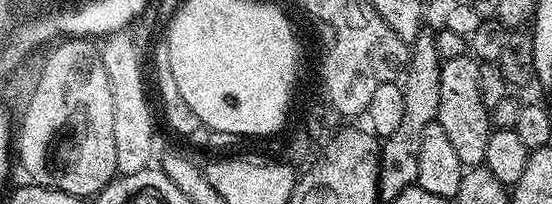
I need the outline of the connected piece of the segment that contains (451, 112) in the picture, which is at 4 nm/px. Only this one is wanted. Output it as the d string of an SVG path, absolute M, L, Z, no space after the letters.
M466 53L444 59L440 67L441 87L436 122L443 128L443 132L447 132L447 140L451 140L462 167L480 167L487 156L487 142L491 133L491 111L483 104L483 96L479 92L481 63Z

